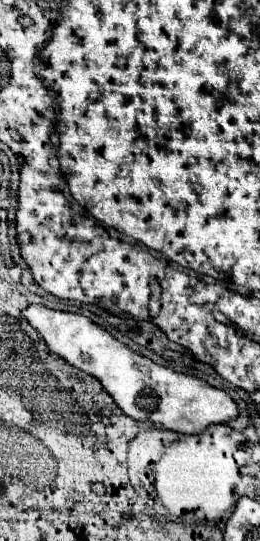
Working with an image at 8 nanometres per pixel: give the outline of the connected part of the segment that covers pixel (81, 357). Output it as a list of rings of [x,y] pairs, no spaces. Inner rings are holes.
[[[28,305],[22,311],[22,317],[42,335],[52,353],[78,369],[92,373],[108,389],[118,407],[136,421],[152,421],[170,431],[198,435],[208,425],[228,423],[240,415],[234,399],[222,389],[216,389],[198,377],[156,365],[84,315],[54,311],[44,305]]]

